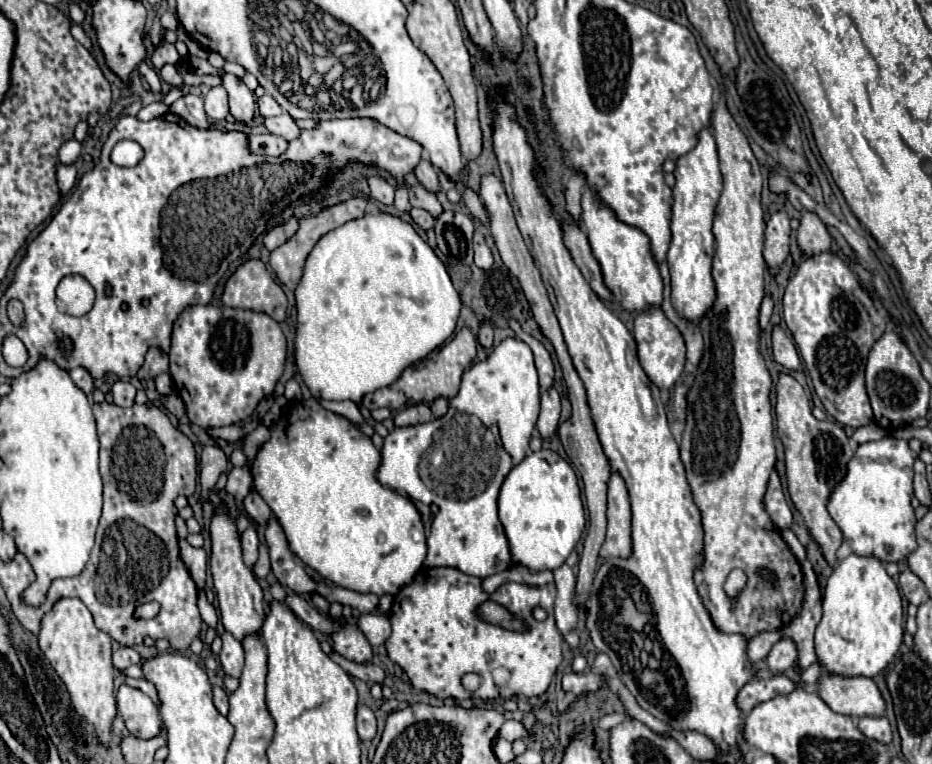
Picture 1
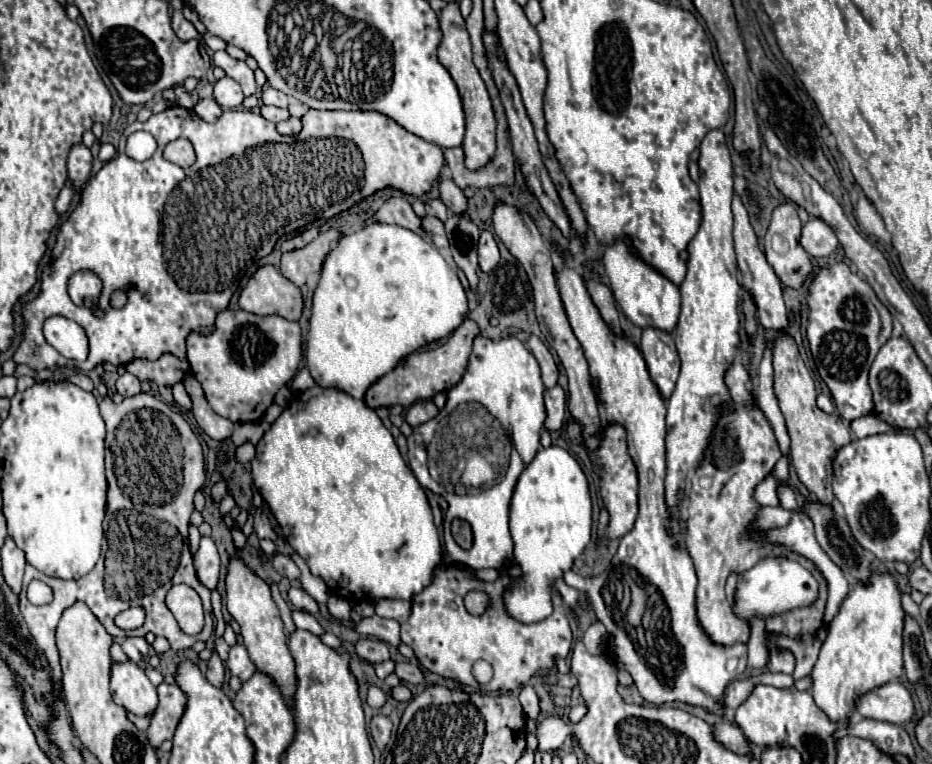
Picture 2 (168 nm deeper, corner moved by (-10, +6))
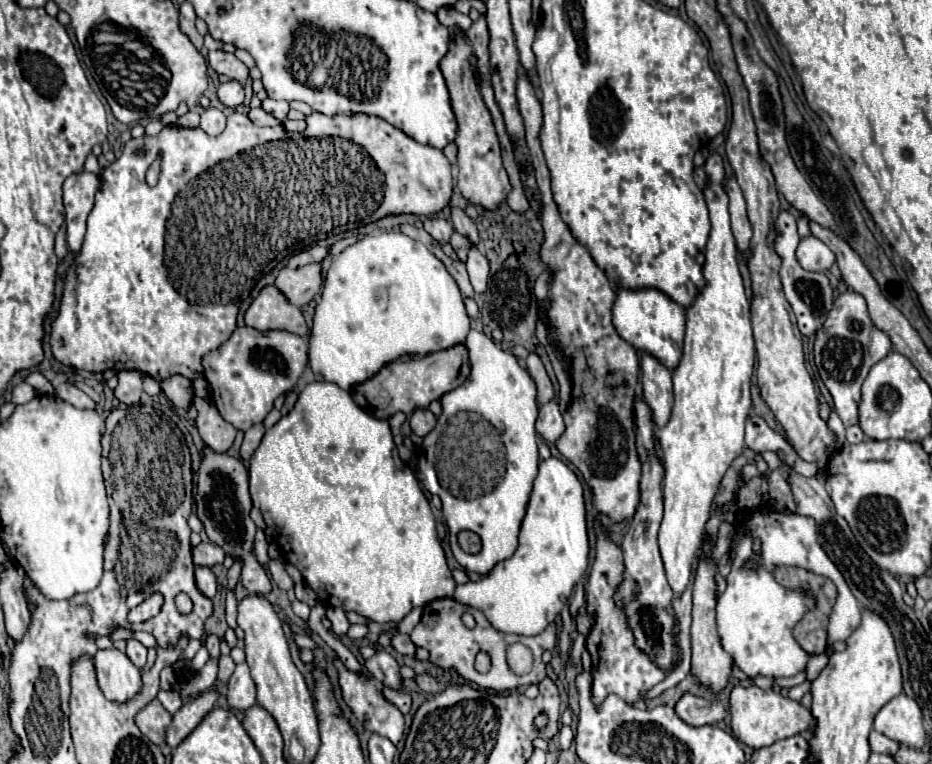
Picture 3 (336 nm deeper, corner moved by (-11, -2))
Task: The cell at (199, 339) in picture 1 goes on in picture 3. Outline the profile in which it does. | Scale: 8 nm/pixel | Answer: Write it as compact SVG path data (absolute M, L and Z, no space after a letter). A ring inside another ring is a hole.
M238 326L220 348L208 352L202 358L212 402L216 404L220 416L242 432L246 432L254 424L260 424L274 408L274 400L296 386L308 362L306 352L308 344L304 342L304 338L292 332L260 332L256 328Z

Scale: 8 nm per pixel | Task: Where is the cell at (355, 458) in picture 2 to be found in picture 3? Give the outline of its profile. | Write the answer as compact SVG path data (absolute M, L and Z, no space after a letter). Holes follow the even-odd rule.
M330 382L308 384L300 392L298 402L292 408L292 412L282 416L280 422L276 422L270 430L266 430L262 444L252 454L252 460L250 460L250 496L252 496L254 506L256 506L256 496L258 496L258 508L264 516L264 522L268 526L276 528L278 546L280 546L282 556L286 554L286 560L300 570L306 584L318 594L318 600L326 606L340 606L344 610L354 610L354 612L358 612L374 622L380 622L380 624L388 624L388 622L398 624L412 608L424 606L440 596L454 596L456 582L448 570L446 556L444 556L444 550L442 550L438 534L436 534L436 522L434 522L434 514L430 510L428 498L424 496L414 472L398 458L398 450L394 446L388 422L378 420L374 416L368 416L352 400L352 396L336 384L330 384Z

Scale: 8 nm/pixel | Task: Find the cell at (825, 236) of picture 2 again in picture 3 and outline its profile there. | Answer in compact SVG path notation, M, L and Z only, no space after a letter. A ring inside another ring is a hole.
M812 234L800 240L796 256L798 256L798 262L800 262L802 268L814 270L814 272L816 270L818 272L826 272L836 262L834 252L822 240L818 240Z

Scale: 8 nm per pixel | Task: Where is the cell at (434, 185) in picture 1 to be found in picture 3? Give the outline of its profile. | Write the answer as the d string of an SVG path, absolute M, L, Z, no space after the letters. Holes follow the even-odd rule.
M452 208L452 212L450 212L450 222L452 222L452 226L454 226L460 234L464 234L472 244L478 244L476 224L474 224L472 218L466 216L466 212L464 212L462 208Z

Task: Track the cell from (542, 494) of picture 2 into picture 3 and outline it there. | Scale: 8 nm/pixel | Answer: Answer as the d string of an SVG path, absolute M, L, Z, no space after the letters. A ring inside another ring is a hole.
M548 458L540 462L518 542L518 550L512 558L496 564L486 578L458 586L454 598L482 610L500 632L534 636L554 622L574 584L588 568L584 488L562 460Z

